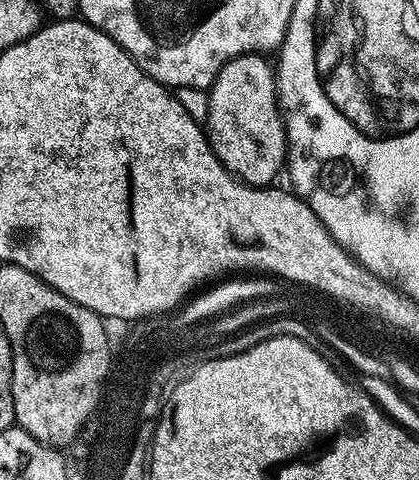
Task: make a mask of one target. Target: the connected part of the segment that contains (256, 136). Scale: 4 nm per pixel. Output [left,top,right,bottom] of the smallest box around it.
[203,53,287,187]

